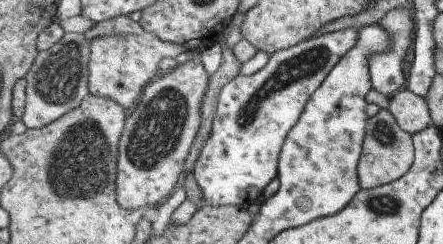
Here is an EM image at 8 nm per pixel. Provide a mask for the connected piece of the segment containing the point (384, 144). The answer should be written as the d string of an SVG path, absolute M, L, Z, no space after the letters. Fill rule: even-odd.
M386 109L368 119L367 133L363 144L362 158L358 165L360 182L363 189L382 186L403 177L414 161L414 146L411 136L398 126L394 116Z

